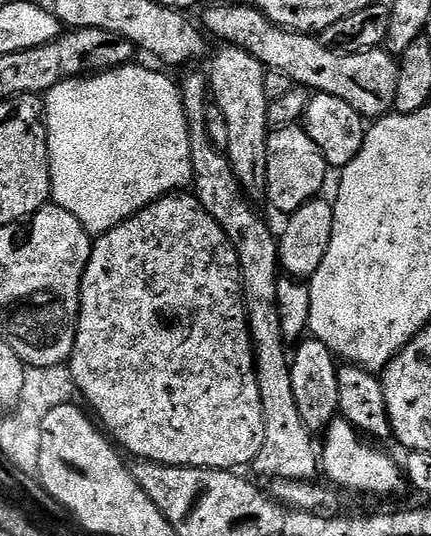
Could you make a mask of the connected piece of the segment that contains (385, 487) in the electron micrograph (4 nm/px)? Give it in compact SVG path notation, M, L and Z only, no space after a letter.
M336 417L329 423L321 442L321 470L335 486L340 486L343 490L348 490L351 494L395 494L402 486L405 486L405 474L399 466L383 450L378 450L378 445L372 444L364 435L353 428L346 420Z

